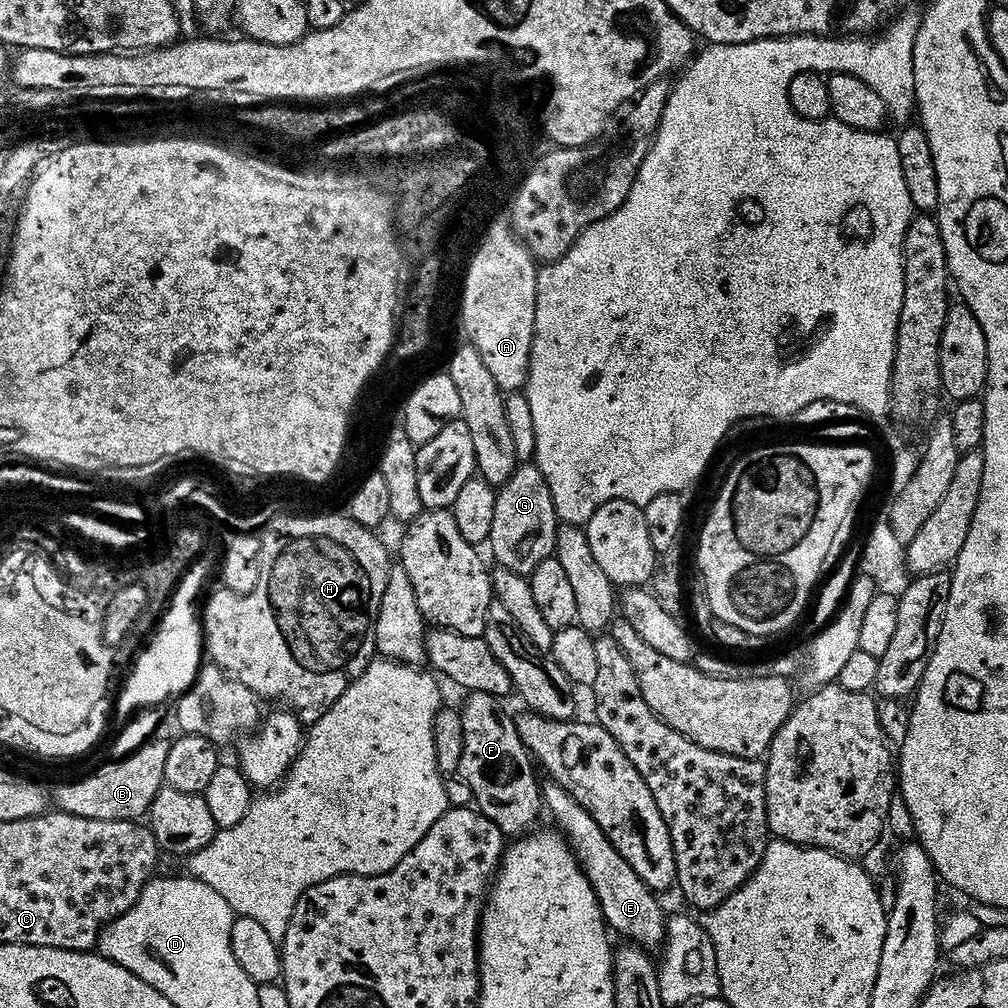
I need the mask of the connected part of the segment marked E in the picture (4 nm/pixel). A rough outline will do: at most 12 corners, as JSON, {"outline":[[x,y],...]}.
{"outline":[[562,786],[543,803],[617,937],[667,938],[657,893]]}

